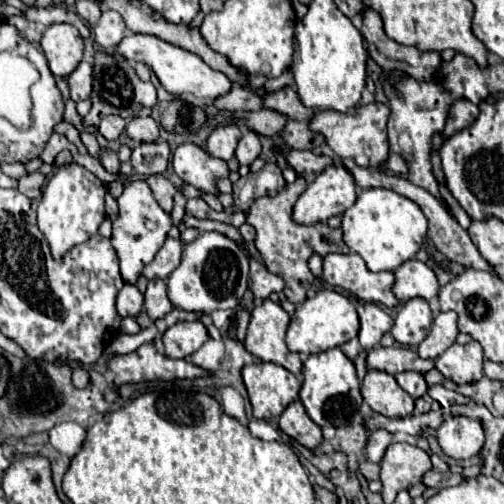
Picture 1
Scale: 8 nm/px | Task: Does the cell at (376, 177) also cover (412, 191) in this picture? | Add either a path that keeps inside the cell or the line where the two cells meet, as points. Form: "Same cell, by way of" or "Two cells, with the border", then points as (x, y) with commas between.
Same cell, by way of (394, 183)

